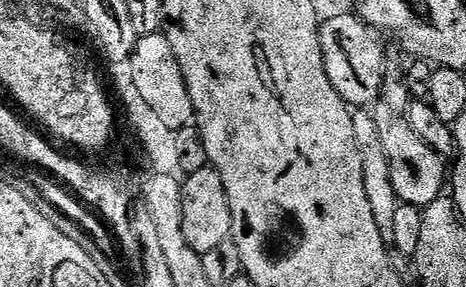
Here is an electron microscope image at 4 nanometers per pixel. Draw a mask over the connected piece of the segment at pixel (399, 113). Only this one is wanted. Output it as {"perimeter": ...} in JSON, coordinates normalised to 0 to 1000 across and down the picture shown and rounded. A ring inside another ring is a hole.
{"perimeter":[[[826,275],[815,341],[803,366],[803,415],[811,481],[833,540],[833,578],[841,592],[841,645],[850,662],[850,693],[861,714],[886,711],[895,732],[908,732],[933,704],[957,655],[957,585],[953,599],[955,547],[938,537],[929,516],[914,509],[888,439],[880,439],[876,408],[878,296],[865,279]],[[867,286],[867,293],[865,293]],[[807,387],[807,390],[805,390]]]}

